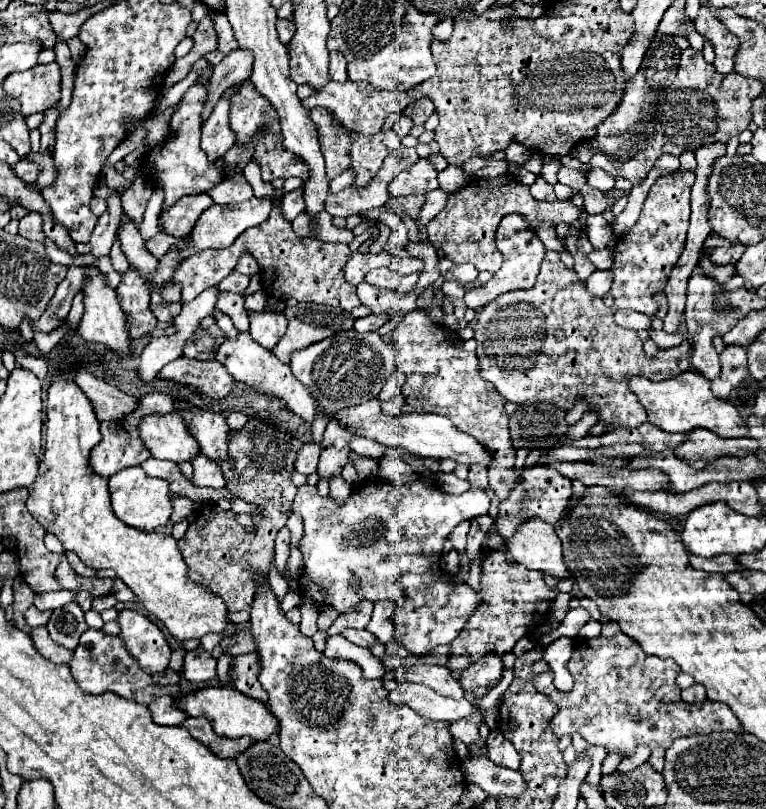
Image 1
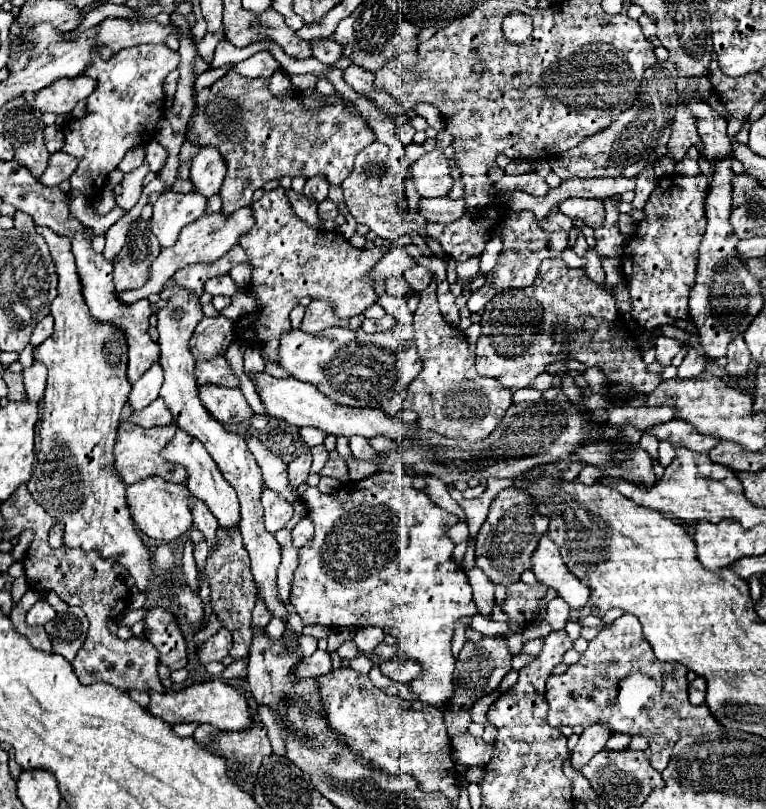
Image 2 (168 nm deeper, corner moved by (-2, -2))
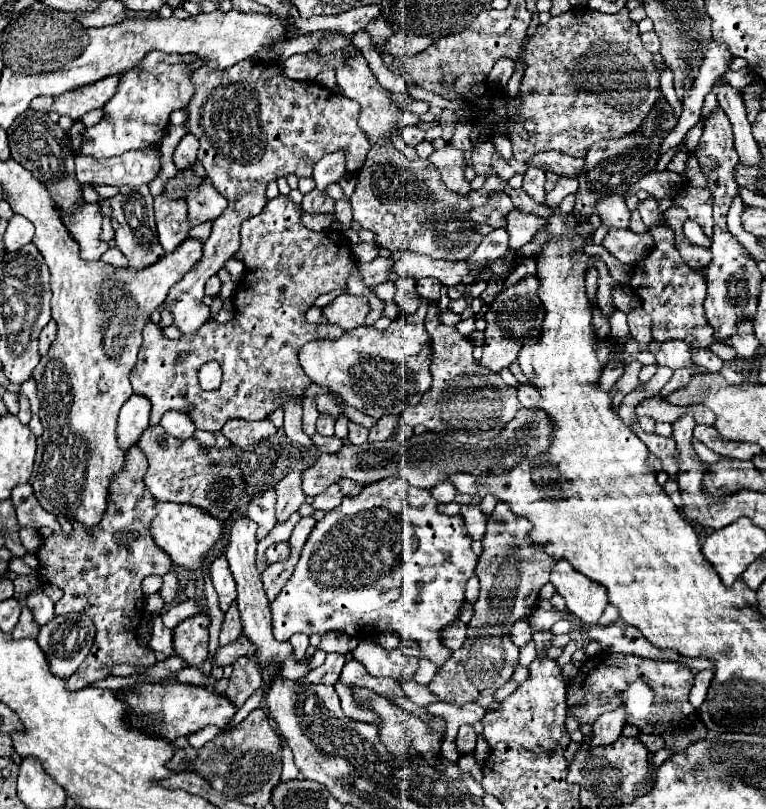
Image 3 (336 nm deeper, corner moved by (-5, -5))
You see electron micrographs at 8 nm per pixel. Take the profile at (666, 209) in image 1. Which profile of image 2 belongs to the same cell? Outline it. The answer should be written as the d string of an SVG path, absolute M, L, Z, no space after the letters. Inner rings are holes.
M672 174L658 182L644 206L646 218L638 224L634 238L626 246L626 256L622 256L622 276L628 282L634 302L632 318L644 330L654 330L666 324L672 326L678 320L690 320L688 298L696 278L700 240L706 232L704 200L704 174L694 178Z

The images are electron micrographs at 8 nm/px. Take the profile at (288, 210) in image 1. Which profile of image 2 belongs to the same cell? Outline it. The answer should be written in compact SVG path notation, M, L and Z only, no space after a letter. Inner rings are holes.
M314 176L314 178L310 178L310 180L306 182L306 186L304 186L304 194L314 198L316 192L320 190L320 202L322 202L322 200L328 198L328 188L330 188L330 184L328 184L328 180L326 180L324 176Z

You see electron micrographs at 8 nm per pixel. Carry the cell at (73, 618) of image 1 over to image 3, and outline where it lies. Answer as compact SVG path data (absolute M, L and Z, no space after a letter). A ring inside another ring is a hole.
M83 613L57 615L41 627L37 637L39 647L49 657L51 673L69 677L87 657L95 637L93 621Z

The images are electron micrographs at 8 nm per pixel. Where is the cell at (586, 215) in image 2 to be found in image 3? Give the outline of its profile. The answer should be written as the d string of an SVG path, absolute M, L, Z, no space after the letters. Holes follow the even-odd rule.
M609 195L595 203L593 213L601 217L601 225L605 227L627 227L631 219L631 211L625 205L625 199L621 195Z

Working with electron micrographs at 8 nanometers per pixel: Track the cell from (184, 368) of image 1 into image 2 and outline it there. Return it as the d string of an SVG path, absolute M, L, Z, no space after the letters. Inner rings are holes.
M202 386L200 400L206 410L222 424L240 424L248 422L254 412L248 406L240 388L224 388L224 386Z

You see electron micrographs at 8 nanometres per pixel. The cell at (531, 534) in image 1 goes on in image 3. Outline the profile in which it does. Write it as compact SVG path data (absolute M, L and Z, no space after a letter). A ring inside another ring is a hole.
M565 559L555 561L551 585L565 599L567 609L581 617L585 623L595 623L607 605L605 587L577 573Z

